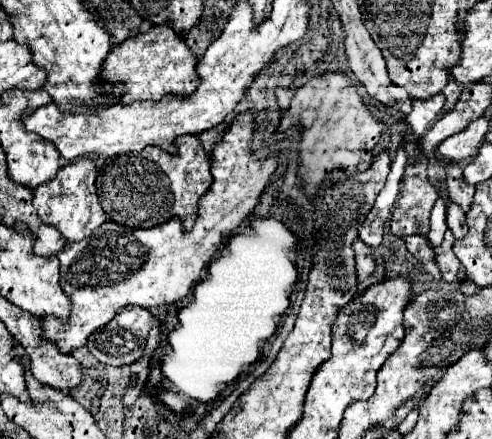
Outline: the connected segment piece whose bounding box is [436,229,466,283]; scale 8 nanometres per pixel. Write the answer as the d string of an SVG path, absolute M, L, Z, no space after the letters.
M447 229L442 245L436 249L436 261L438 261L438 265L440 265L440 271L442 271L444 281L448 281L448 283L462 283L462 281L466 279L464 267L462 267L462 263L456 259L453 252L455 241L456 239L452 232L450 229Z

